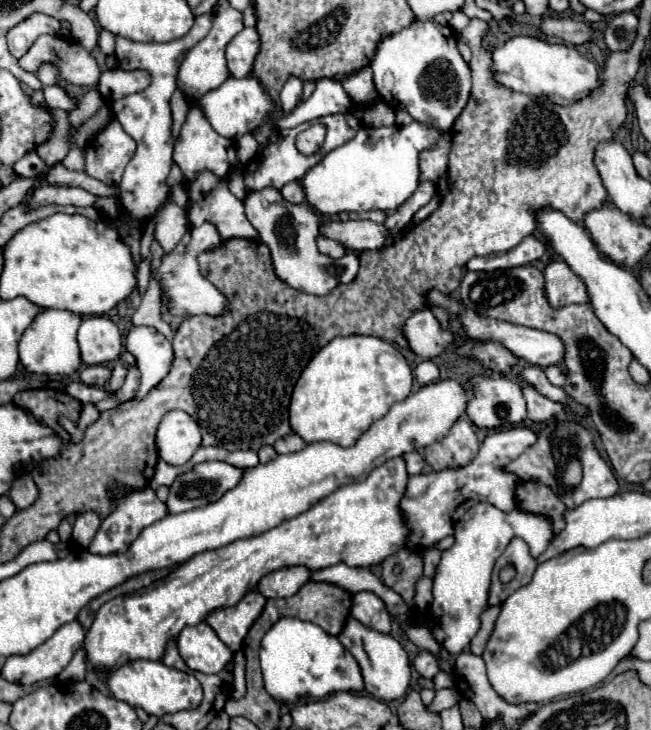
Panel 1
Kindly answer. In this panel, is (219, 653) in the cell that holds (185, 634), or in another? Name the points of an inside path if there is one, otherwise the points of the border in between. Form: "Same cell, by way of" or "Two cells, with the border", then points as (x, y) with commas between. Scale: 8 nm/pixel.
Same cell, by way of (216, 643)

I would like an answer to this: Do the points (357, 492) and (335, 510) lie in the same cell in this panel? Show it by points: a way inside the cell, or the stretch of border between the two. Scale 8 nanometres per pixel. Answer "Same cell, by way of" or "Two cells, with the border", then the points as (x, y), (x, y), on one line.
Same cell, by way of (342, 500)

